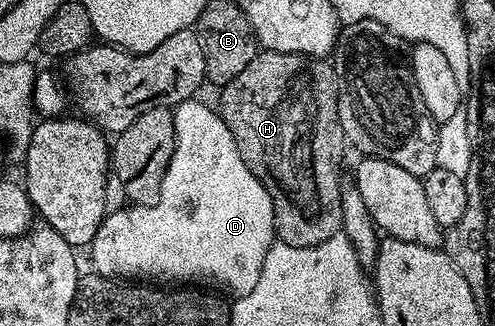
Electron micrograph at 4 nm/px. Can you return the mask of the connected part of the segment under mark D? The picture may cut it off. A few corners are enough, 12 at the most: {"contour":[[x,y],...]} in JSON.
{"contour":[[174,108],[159,199],[105,214],[95,274],[256,286],[274,205],[219,110]]}

